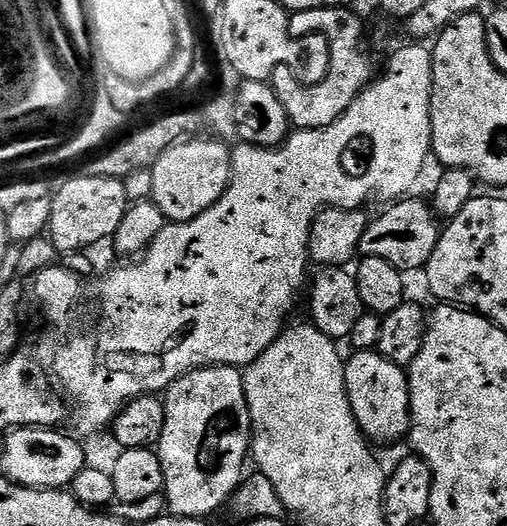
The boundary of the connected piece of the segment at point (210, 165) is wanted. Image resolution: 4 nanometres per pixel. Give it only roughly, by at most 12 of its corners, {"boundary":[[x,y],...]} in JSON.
{"boundary":[[211,137],[152,165],[150,200],[190,221],[228,190],[232,149]]}

